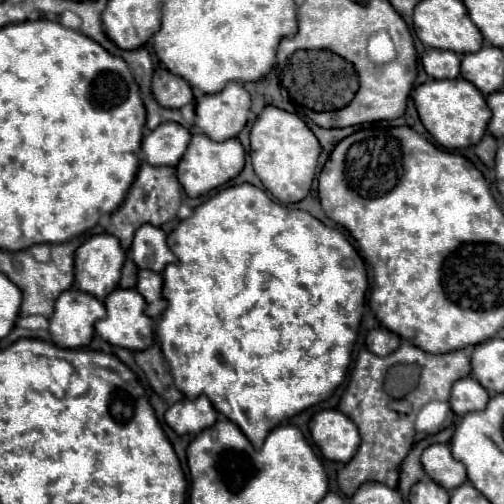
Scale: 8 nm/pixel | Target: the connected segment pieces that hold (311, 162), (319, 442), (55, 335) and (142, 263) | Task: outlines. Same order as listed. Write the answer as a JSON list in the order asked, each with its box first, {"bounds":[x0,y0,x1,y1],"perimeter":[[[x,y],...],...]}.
[{"bounds":[251,107,319,203],"perimeter":[[[265,107],[257,117],[251,129],[251,161],[257,177],[263,181],[265,189],[269,189],[281,203],[297,203],[307,197],[311,191],[317,159],[319,159],[319,141],[305,125],[304,119],[297,113],[290,113]]]},{"bounds":[309,409,361,461],"perimeter":[[[337,409],[319,411],[309,421],[309,429],[322,456],[331,461],[351,461],[361,443],[357,425]]]},{"bounds":[49,289,105,349],"perimeter":[[[79,289],[63,291],[49,319],[49,333],[55,345],[77,349],[87,347],[93,339],[93,323],[105,317],[103,303]]]},{"bounds":[131,225,177,273],"perimeter":[[[143,225],[135,233],[131,245],[131,257],[139,269],[151,269],[161,273],[169,263],[175,263],[177,257],[169,251],[165,243],[167,235],[153,225]]]}]

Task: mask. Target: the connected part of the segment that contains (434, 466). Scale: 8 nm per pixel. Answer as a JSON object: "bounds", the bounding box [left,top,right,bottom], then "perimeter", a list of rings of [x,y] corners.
{"bounds":[421,443,467,489],"perimeter":[[[433,443],[423,451],[421,457],[425,473],[445,489],[455,489],[465,483],[467,473],[461,461],[455,461],[447,443]]]}

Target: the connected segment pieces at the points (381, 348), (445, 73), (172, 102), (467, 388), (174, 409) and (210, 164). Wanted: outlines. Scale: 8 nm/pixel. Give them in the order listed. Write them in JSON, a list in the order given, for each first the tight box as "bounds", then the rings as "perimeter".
[{"bounds":[365,329,401,355],"perimeter":[[[373,329],[367,333],[365,343],[367,343],[367,349],[375,355],[389,355],[399,347],[401,337],[387,329]]]},{"bounds":[421,49,461,79],"perimeter":[[[427,49],[421,57],[421,63],[427,75],[431,75],[433,79],[455,79],[459,77],[461,55],[443,49]]]},{"bounds":[153,69,193,109],"perimeter":[[[157,69],[153,75],[153,97],[159,105],[169,109],[181,109],[183,105],[193,101],[193,91],[181,77],[175,77],[167,69]]]},{"bounds":[449,377,489,415],"perimeter":[[[463,377],[463,379],[455,381],[451,399],[449,399],[451,409],[457,415],[465,415],[469,411],[479,411],[487,405],[487,401],[489,401],[487,389],[483,389],[483,385],[479,385],[479,381],[473,377]]]},{"bounds":[165,395,217,435],"perimeter":[[[199,395],[197,399],[181,399],[171,405],[165,413],[165,421],[179,435],[201,433],[217,421],[217,413],[211,401],[205,395]]]},{"bounds":[177,133,245,197],"perimeter":[[[199,133],[199,135],[191,137],[187,153],[183,155],[183,159],[177,165],[177,177],[189,197],[199,197],[199,195],[205,195],[209,191],[225,185],[233,177],[237,177],[241,173],[243,165],[245,165],[245,151],[237,139],[227,139],[223,143],[217,143],[217,141],[211,141],[207,135]]]}]

